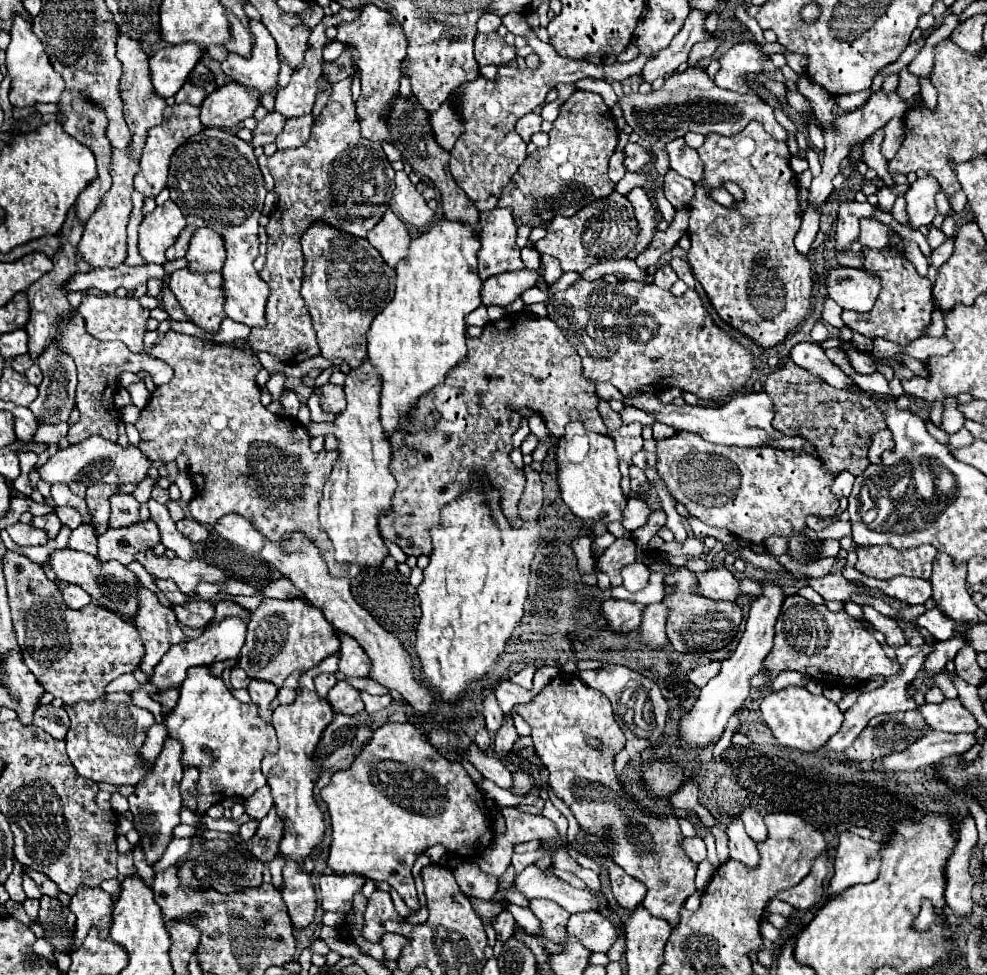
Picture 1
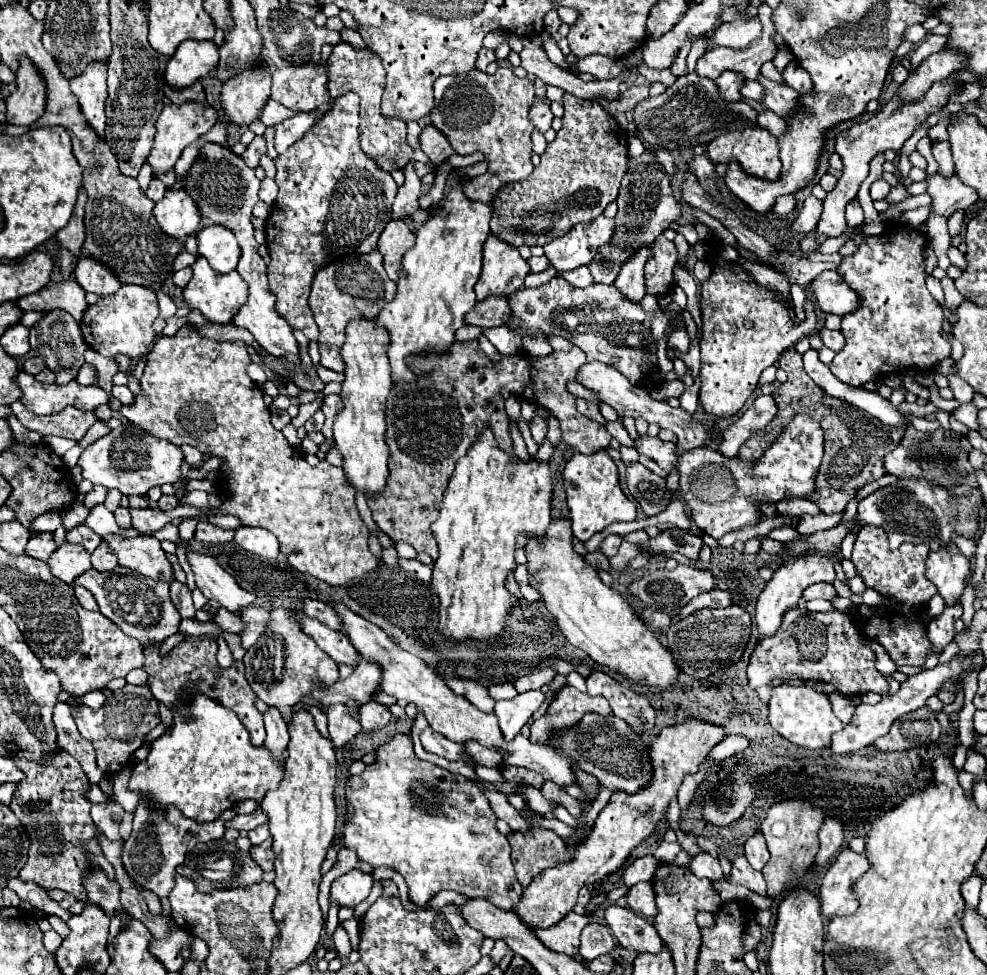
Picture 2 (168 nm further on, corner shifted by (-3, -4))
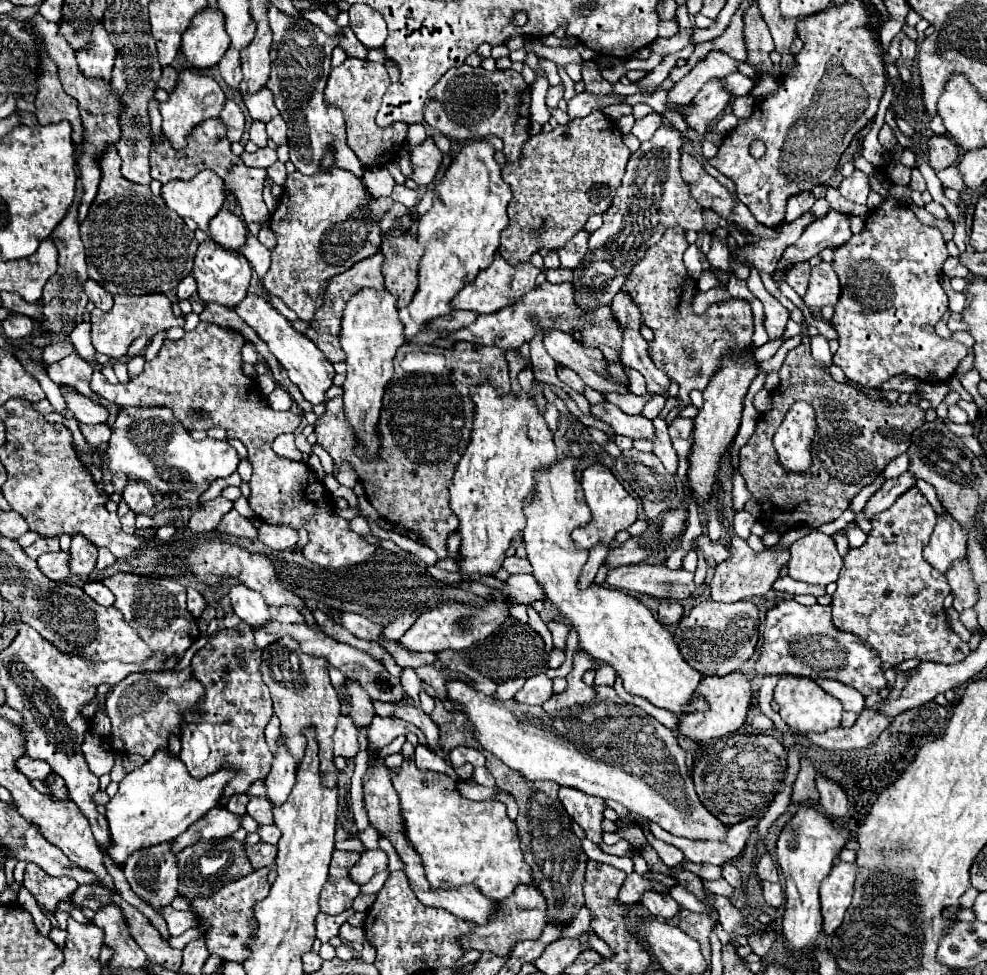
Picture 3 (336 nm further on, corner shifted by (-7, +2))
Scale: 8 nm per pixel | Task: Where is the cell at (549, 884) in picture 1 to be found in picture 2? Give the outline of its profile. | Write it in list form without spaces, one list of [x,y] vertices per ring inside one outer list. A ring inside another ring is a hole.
[[[609,905],[603,909],[603,917],[623,947],[633,949],[637,953],[661,951],[663,941],[653,929],[653,925],[647,919],[633,913],[631,909],[621,905]]]

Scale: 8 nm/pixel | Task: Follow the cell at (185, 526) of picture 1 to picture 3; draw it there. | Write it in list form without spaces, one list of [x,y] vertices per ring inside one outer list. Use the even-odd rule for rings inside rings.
[[[231,509],[219,523],[217,531],[233,535],[233,537],[247,537],[247,539],[255,539],[257,537],[257,529],[253,527],[253,523],[245,517],[241,517],[235,509]]]

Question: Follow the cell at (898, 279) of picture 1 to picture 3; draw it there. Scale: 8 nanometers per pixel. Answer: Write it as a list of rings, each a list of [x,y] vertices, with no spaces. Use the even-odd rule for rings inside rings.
[[[877,169],[877,175],[869,177],[869,185],[883,197],[883,203],[869,213],[865,229],[837,247],[833,257],[833,269],[841,283],[841,295],[831,319],[831,325],[839,335],[839,349],[833,355],[833,361],[843,369],[845,377],[869,389],[881,389],[881,385],[895,375],[909,375],[927,383],[947,381],[955,373],[959,361],[967,355],[967,347],[955,339],[941,339],[935,333],[937,321],[949,309],[947,295],[939,283],[941,265],[949,257],[945,241],[939,229],[921,223],[909,205],[899,203],[889,195],[893,183],[881,169]]]

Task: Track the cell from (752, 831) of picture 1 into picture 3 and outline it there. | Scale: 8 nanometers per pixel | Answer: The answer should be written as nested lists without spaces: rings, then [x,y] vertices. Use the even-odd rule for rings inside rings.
[[[765,853],[763,857],[761,857],[761,863],[759,863],[759,877],[763,879],[763,881],[779,881],[779,873],[777,873],[777,865],[775,865],[775,861],[771,859],[771,855],[769,853]]]

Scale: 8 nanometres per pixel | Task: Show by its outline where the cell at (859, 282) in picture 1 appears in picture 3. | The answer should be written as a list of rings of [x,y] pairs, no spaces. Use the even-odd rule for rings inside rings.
[[[819,263],[811,269],[809,289],[803,297],[803,303],[811,309],[819,309],[825,305],[835,305],[839,299],[839,279],[831,267],[831,263]]]

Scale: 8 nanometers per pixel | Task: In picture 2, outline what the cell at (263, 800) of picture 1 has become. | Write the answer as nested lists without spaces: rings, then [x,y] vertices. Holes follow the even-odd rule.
[[[257,809],[257,811],[253,811],[253,813],[249,813],[249,815],[235,815],[235,817],[227,823],[227,827],[251,831],[251,829],[255,829],[255,827],[259,827],[259,825],[265,825],[265,823],[269,823],[267,813],[265,813],[263,809]]]

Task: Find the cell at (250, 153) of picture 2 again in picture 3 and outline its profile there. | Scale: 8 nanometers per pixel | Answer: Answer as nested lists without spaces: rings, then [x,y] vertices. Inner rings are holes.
[[[265,147],[265,149],[259,149],[257,153],[247,153],[245,151],[241,155],[241,159],[243,159],[243,163],[247,167],[263,167],[263,169],[267,169],[267,167],[271,167],[277,161],[277,153],[275,153],[275,149]]]

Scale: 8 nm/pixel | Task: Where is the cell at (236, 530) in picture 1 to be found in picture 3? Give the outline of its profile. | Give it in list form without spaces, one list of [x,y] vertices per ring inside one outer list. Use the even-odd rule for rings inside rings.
[[[261,523],[259,527],[259,541],[263,541],[271,549],[289,549],[297,545],[299,535],[293,527],[289,525],[271,525],[271,523]]]

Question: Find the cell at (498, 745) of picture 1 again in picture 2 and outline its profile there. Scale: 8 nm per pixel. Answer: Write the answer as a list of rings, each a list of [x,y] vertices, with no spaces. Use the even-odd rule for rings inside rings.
[[[527,691],[527,693],[519,693],[513,699],[495,703],[495,715],[499,719],[499,727],[505,741],[511,741],[513,735],[521,731],[521,727],[541,707],[543,701],[545,695],[541,691]]]

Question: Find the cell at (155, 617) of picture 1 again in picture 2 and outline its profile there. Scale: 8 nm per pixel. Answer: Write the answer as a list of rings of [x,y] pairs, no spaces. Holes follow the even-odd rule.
[[[183,639],[181,643],[177,643],[167,655],[161,653],[161,643],[147,643],[143,647],[143,655],[145,655],[145,673],[149,675],[147,685],[151,689],[151,693],[155,695],[157,701],[163,701],[167,707],[171,707],[173,703],[181,703],[185,701],[189,695],[179,695],[181,687],[191,681],[193,683],[193,691],[205,691],[205,695],[219,699],[219,703],[223,703],[225,707],[233,709],[243,725],[247,727],[249,735],[253,737],[253,743],[261,745],[265,741],[265,727],[263,727],[263,717],[261,713],[255,709],[253,701],[255,695],[245,679],[245,669],[243,669],[243,661],[233,661],[233,665],[229,669],[221,669],[215,661],[215,653],[217,653],[217,643],[203,639],[203,641],[191,641],[191,639]]]

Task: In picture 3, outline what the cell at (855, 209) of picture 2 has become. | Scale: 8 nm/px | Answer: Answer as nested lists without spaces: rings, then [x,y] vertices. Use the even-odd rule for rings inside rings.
[[[855,171],[851,177],[839,183],[839,193],[853,203],[865,203],[869,195],[869,177],[861,171]]]

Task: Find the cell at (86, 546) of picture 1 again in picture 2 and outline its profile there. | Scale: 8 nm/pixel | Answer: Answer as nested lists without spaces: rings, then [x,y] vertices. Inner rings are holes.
[[[63,543],[49,559],[51,573],[65,583],[73,583],[73,579],[87,569],[91,569],[91,553],[77,543]]]

